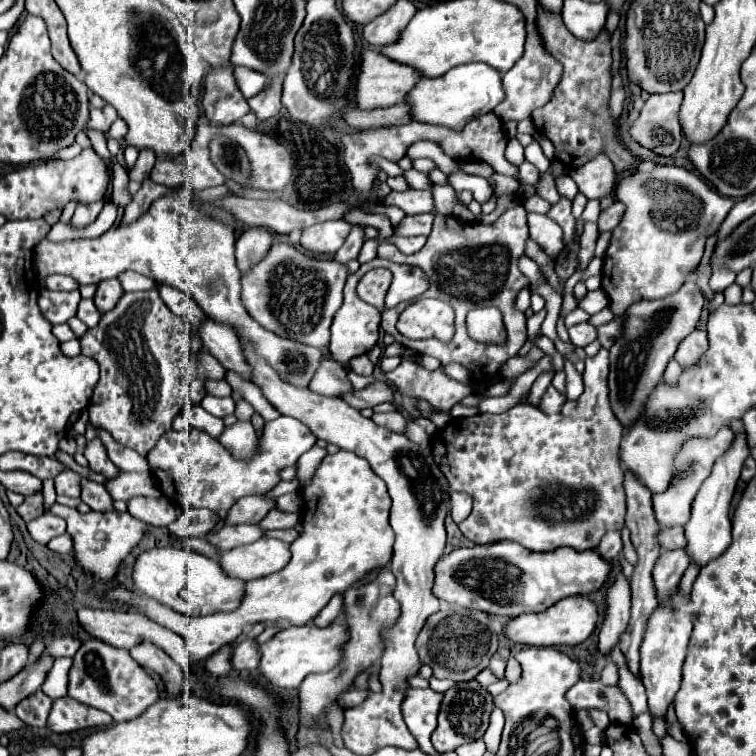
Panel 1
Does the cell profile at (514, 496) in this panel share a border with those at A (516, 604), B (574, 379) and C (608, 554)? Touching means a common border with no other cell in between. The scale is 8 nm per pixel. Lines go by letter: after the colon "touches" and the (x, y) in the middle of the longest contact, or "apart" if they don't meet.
A: touches (533, 550)
B: touches (581, 392)
C: touches (603, 535)

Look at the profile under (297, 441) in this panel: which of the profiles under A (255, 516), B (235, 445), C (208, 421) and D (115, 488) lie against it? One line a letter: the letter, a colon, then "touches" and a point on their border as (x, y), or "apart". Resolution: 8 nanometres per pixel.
A: touches (243, 496)
B: touches (235, 456)
C: touches (204, 431)
D: touches (157, 481)

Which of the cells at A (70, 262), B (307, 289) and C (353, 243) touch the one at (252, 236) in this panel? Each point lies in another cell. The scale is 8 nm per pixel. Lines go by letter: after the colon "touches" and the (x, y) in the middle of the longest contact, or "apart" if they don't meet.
A: touches (234, 255)
B: touches (261, 258)
C: apart

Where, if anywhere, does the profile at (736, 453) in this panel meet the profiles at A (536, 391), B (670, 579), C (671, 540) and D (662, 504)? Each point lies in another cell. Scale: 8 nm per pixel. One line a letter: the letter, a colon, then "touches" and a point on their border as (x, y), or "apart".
A: apart
B: touches (687, 555)
C: touches (685, 537)
D: touches (705, 479)

